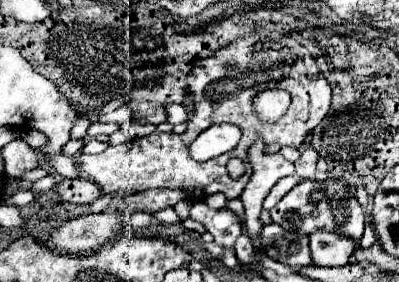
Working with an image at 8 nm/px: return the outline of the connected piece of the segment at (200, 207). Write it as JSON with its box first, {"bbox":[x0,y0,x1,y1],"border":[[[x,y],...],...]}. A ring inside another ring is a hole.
{"bbox":[190,201,242,249],"border":[[[198,201],[190,209],[190,219],[198,219],[214,237],[214,243],[226,249],[234,249],[236,239],[242,235],[242,225],[228,207],[210,209],[206,203]]]}

